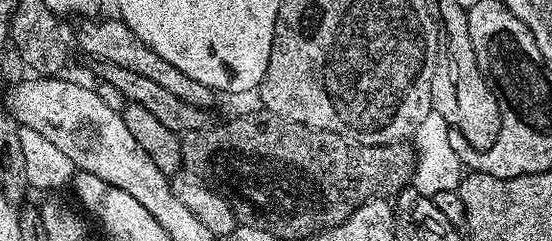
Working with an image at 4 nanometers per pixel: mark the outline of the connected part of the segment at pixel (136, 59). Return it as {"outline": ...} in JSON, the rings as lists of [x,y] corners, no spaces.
{"outline":[[[86,18],[79,23],[82,25],[78,28],[78,44],[88,55],[95,56],[98,62],[124,66],[124,70],[132,70],[132,74],[141,74],[143,78],[157,82],[164,90],[169,90],[175,98],[180,98],[192,106],[207,110],[213,109],[214,96],[216,97],[215,89],[188,78],[188,74],[184,74],[184,70],[176,70],[176,66],[172,66],[172,62],[160,58],[160,54],[156,54],[151,48],[144,46],[144,42],[140,42],[140,38],[136,38],[136,34],[121,18],[102,19]]]}

